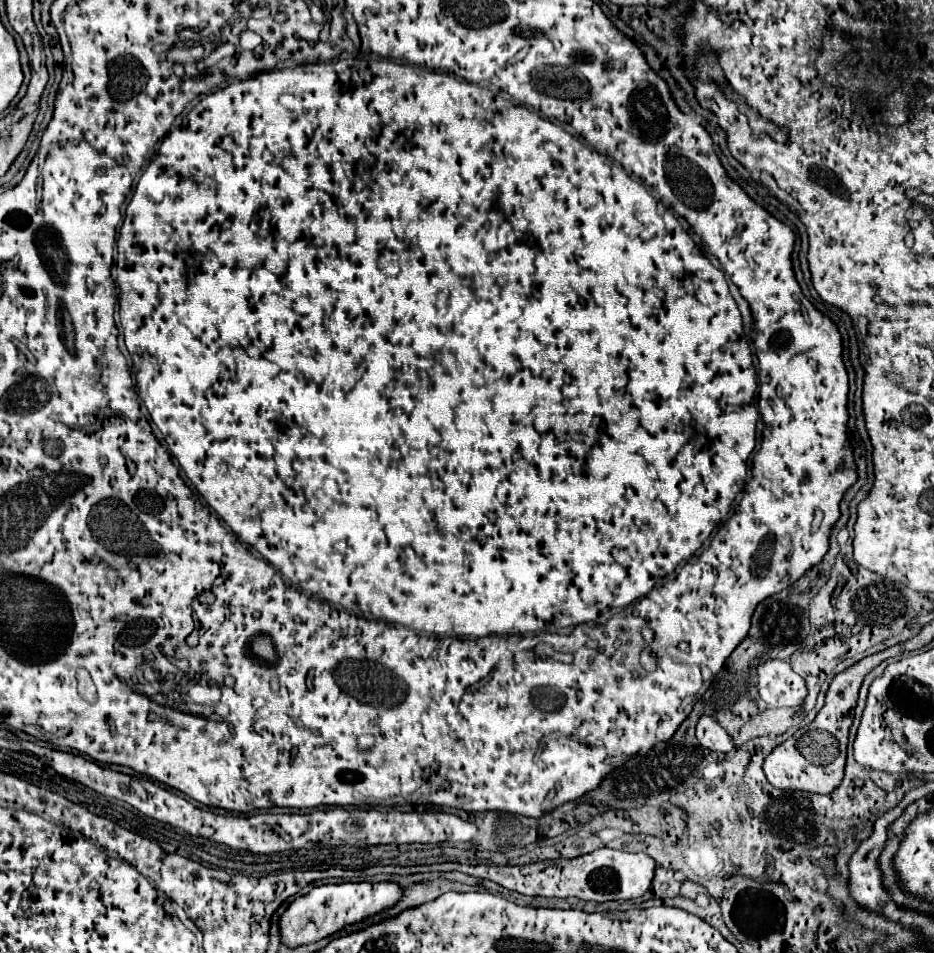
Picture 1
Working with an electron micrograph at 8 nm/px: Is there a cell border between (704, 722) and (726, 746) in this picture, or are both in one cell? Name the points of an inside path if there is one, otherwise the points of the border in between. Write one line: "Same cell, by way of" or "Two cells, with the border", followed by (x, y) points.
Same cell, by way of (718, 733)

